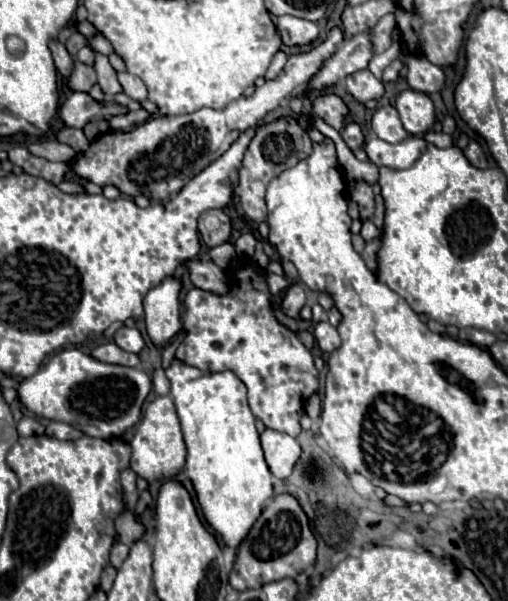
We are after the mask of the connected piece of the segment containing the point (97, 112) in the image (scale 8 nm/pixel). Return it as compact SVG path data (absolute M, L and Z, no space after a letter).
M72 92L62 104L60 118L70 128L84 128L92 118L112 118L130 112L118 102L98 102L88 92Z

